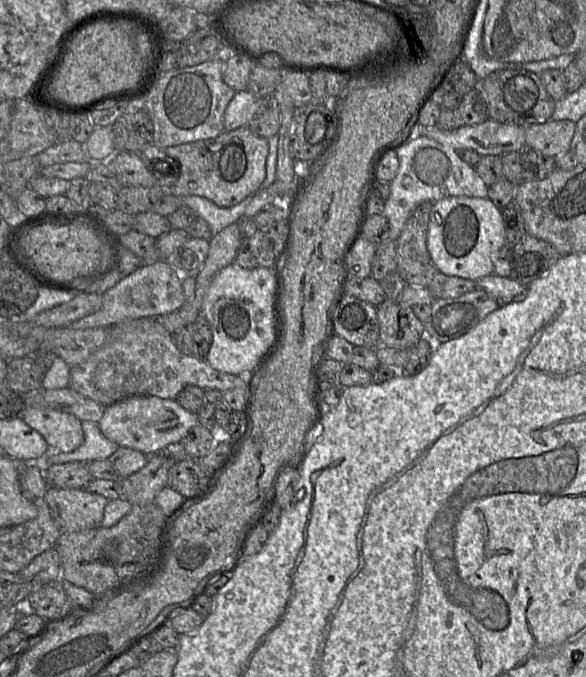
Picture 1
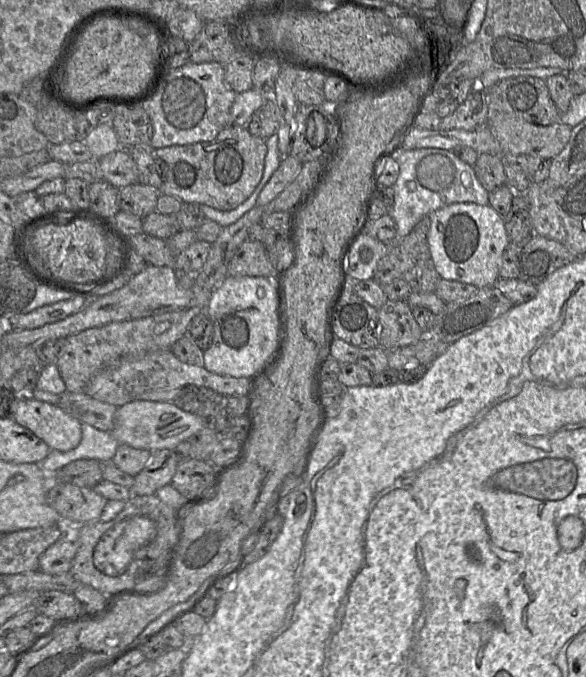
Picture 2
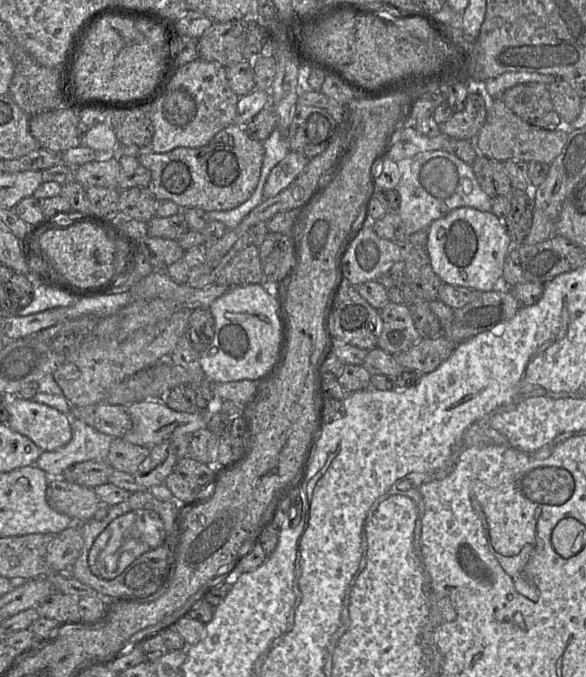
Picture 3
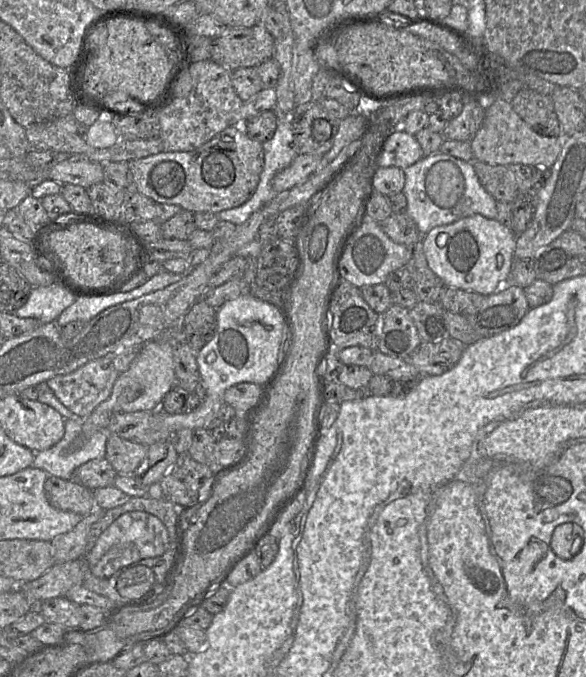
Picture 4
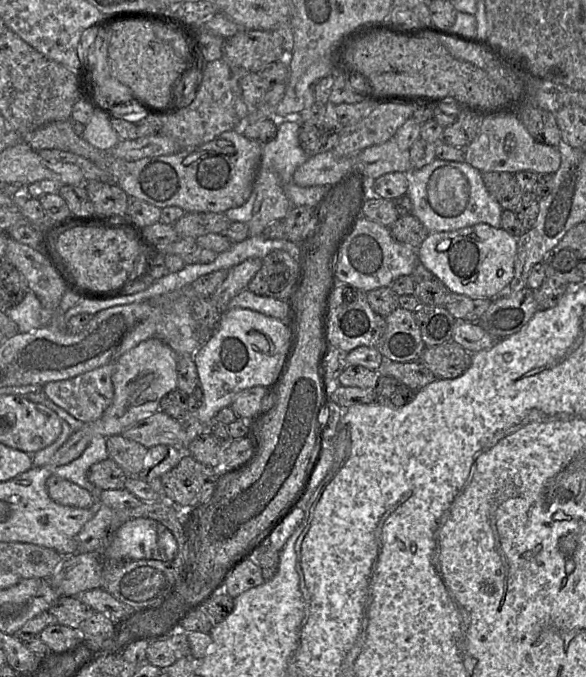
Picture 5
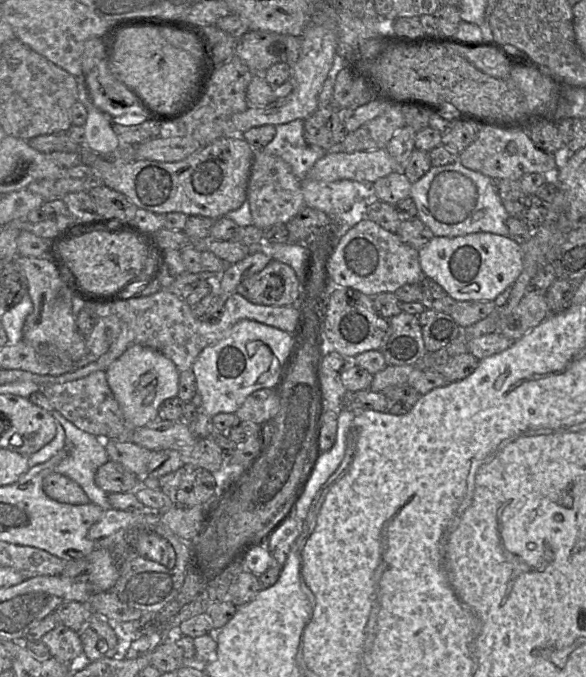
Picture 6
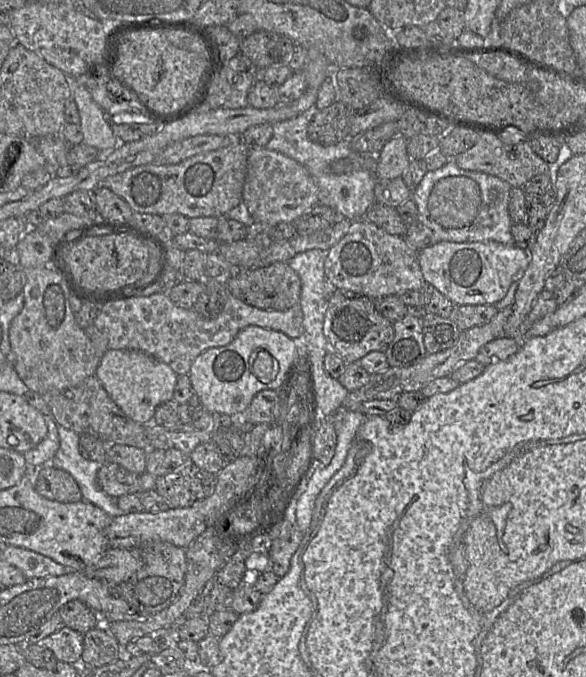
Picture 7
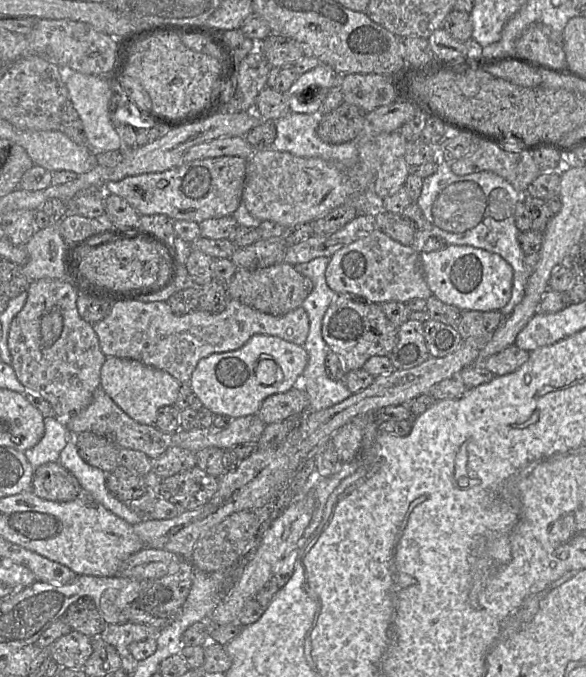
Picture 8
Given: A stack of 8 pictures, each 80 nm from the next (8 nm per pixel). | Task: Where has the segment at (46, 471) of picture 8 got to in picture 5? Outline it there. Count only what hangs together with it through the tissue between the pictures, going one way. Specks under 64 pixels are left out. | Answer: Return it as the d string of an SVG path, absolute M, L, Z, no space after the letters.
M56 475L46 480L45 487L57 504L73 508L96 508L99 505L88 491Z

